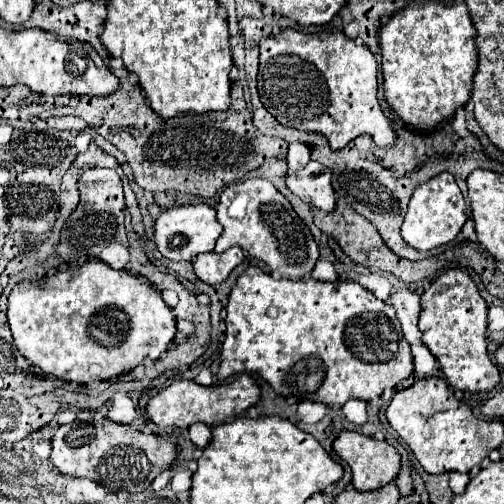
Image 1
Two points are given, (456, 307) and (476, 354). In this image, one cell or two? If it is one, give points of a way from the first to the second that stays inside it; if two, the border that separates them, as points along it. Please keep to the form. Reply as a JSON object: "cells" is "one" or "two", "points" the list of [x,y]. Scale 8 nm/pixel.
{"cells":"one","points":[[470,331]]}

